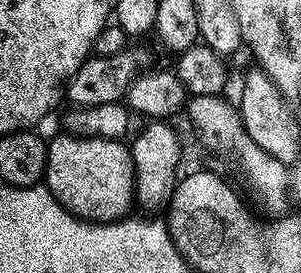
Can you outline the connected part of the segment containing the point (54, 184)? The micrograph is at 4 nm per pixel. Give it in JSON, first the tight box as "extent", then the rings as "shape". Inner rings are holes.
{"extent":[45,132,135,222],"shape":[[[62,132],[47,142],[45,185],[63,208],[88,222],[118,222],[130,215],[135,202],[135,165],[131,151],[122,141],[113,138],[81,138]]]}

